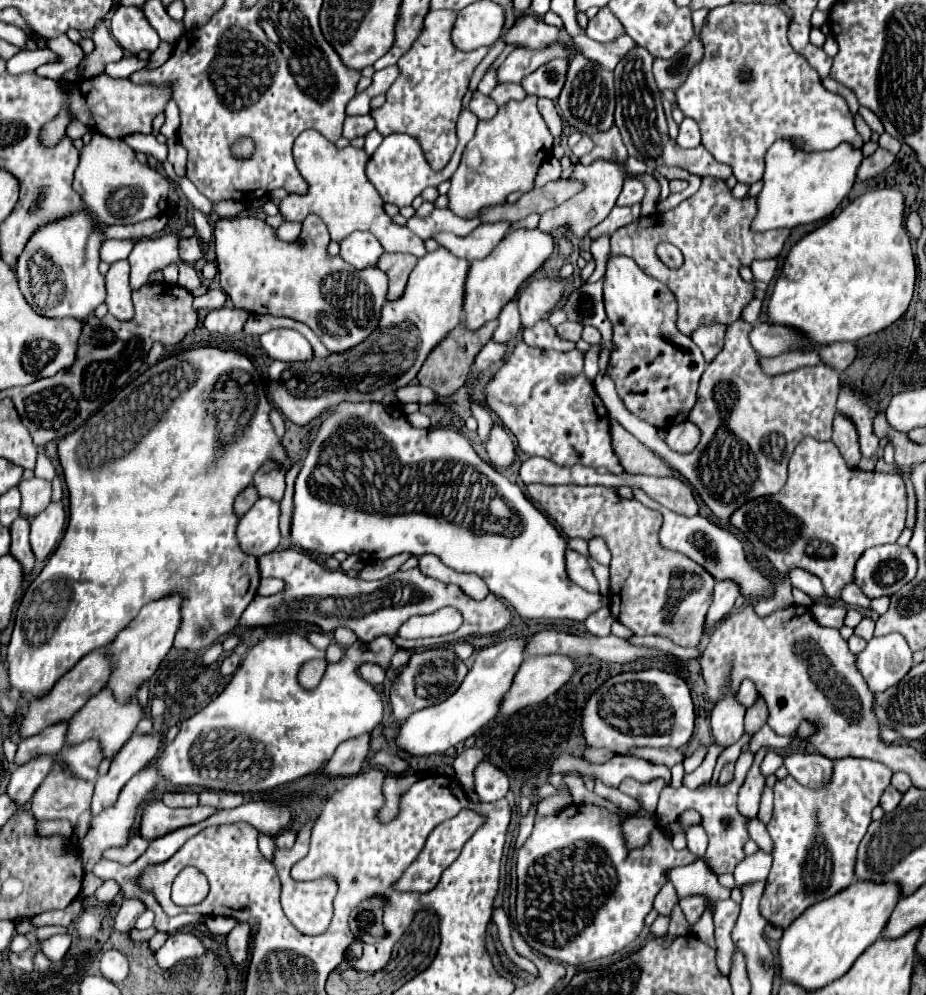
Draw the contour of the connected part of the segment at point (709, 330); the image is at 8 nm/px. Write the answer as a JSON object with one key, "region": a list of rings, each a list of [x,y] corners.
{"region":[[[698,325],[690,337],[700,347],[704,359],[710,363],[722,351],[724,333],[726,325]]]}

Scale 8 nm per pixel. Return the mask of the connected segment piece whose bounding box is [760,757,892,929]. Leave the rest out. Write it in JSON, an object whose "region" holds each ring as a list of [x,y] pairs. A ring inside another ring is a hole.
{"region":[[[846,757],[834,761],[834,777],[828,787],[808,789],[798,785],[792,775],[776,781],[774,811],[766,825],[774,843],[774,865],[760,901],[760,915],[770,925],[786,929],[808,907],[856,881],[856,849],[872,821],[872,809],[890,785],[890,777],[892,771],[882,763]]]}

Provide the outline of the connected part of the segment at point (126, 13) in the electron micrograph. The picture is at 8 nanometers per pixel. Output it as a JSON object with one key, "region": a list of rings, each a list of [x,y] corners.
{"region":[[[118,5],[110,19],[110,33],[122,49],[134,55],[140,51],[156,51],[156,47],[160,45],[156,31],[150,29],[140,7]]]}

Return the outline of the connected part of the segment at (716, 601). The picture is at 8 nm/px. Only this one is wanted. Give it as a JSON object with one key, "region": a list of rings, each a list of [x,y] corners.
{"region":[[[730,581],[716,583],[714,593],[712,593],[712,605],[708,609],[708,617],[704,623],[706,631],[714,629],[722,619],[726,619],[732,613],[736,597],[738,597],[738,587],[734,583],[730,583]]]}

